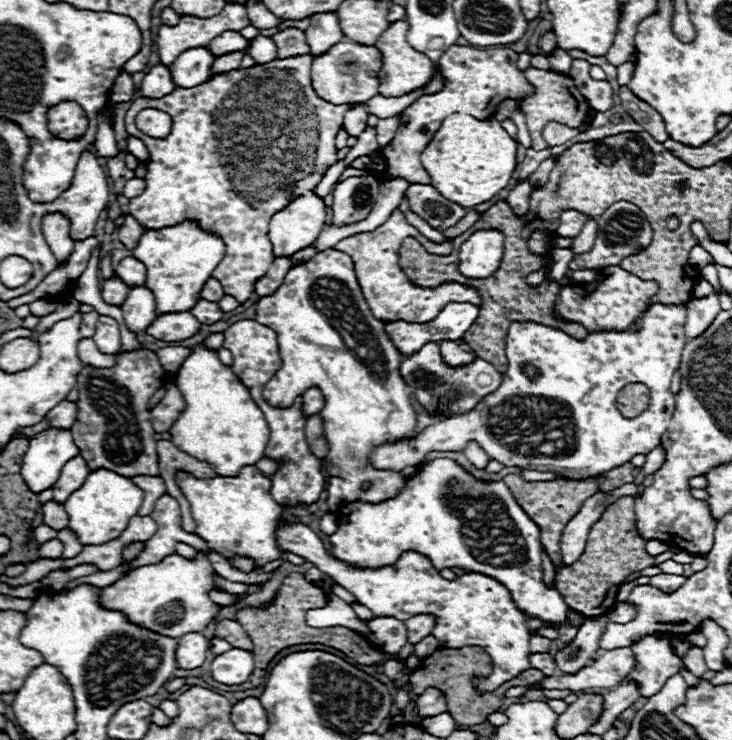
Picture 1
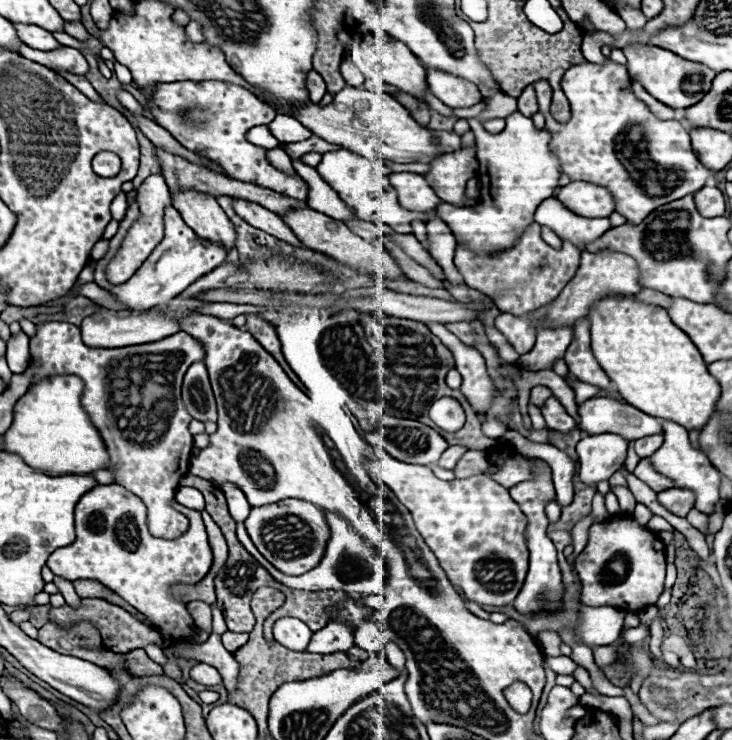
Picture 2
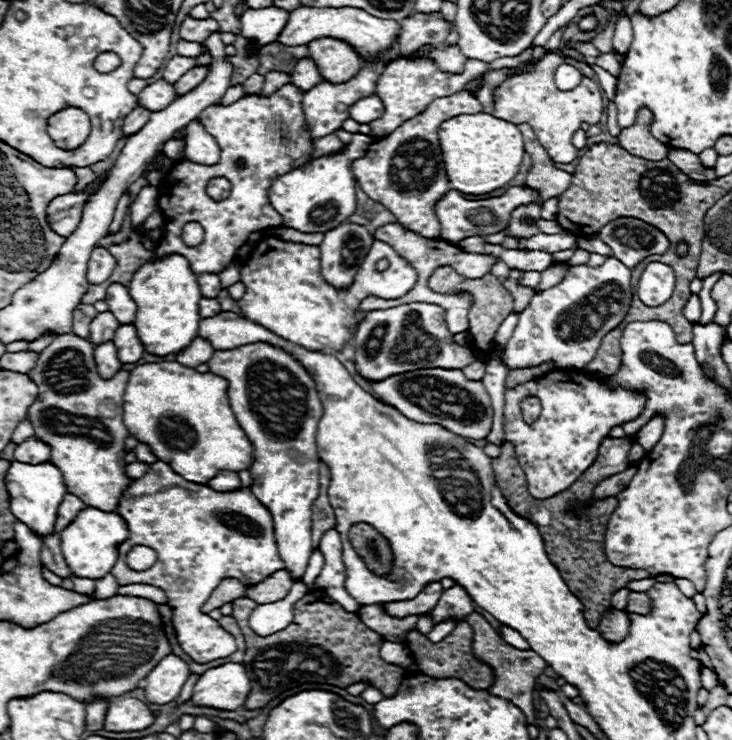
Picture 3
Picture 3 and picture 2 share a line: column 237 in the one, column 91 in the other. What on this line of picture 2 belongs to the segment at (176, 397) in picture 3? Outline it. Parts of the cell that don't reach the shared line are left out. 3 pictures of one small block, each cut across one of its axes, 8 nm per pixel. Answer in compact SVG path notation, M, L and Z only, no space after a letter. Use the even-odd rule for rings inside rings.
M72 374L48 376L32 384L14 406L14 422L4 434L4 450L20 454L28 466L52 476L90 474L108 468L108 448L82 408L82 392L82 378Z

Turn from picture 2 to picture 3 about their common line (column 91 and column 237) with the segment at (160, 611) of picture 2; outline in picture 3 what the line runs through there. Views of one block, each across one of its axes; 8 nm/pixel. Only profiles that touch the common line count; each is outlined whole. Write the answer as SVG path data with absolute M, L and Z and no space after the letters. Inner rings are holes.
M158 460L142 478L124 490L118 512L130 530L128 540L120 546L116 568L112 568L118 584L152 584L162 588L168 596L168 604L174 608L172 624L178 644L196 662L204 664L236 652L234 636L218 621L202 614L200 606L224 578L236 578L252 586L284 568L284 562L278 558L272 516L264 504L256 500L250 488L214 492L208 486L184 480L180 474L172 472L168 464ZM138 544L158 554L154 566L144 572L126 566L128 550Z

